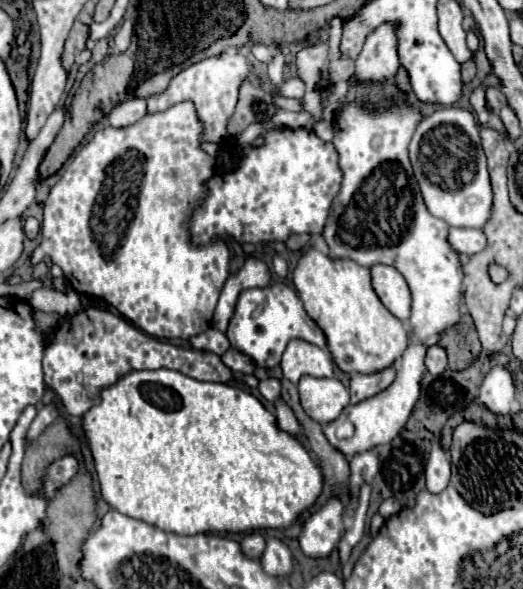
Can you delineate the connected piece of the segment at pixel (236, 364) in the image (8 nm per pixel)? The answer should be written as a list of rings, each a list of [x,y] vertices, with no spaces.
[[[230,347],[224,355],[222,355],[222,361],[236,373],[244,373],[244,375],[252,375],[256,365],[252,363],[252,359],[248,355],[244,355],[242,351],[236,351],[234,347]]]

